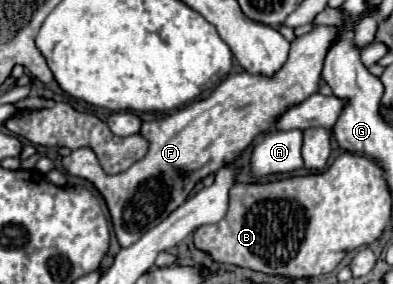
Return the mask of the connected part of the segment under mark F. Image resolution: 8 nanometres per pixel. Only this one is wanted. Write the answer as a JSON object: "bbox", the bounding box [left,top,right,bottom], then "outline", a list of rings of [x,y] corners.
{"bbox":[62,25,338,247],"outline":[[[314,25],[314,29],[310,33],[298,37],[292,43],[290,57],[286,61],[286,69],[282,69],[282,73],[278,73],[278,77],[254,77],[246,71],[236,73],[236,75],[228,75],[212,91],[210,97],[206,97],[202,101],[194,101],[194,103],[182,107],[178,113],[168,115],[164,119],[154,119],[154,121],[142,123],[140,135],[150,143],[150,151],[124,173],[106,175],[96,159],[96,153],[90,147],[74,149],[68,157],[62,157],[62,169],[68,175],[82,177],[82,179],[90,181],[100,191],[100,195],[104,197],[104,201],[108,205],[112,225],[114,225],[114,235],[116,235],[118,243],[122,247],[130,247],[142,233],[146,233],[146,229],[152,229],[162,219],[166,219],[174,209],[178,209],[188,199],[190,191],[196,187],[198,181],[202,181],[204,177],[208,177],[210,173],[216,173],[218,169],[222,169],[226,165],[232,165],[244,153],[244,149],[258,135],[268,131],[290,107],[300,105],[302,101],[306,101],[310,95],[314,95],[318,91],[320,81],[322,81],[322,67],[324,67],[326,53],[336,43],[336,39],[338,39],[338,29],[334,25],[318,25],[318,27]]]}

